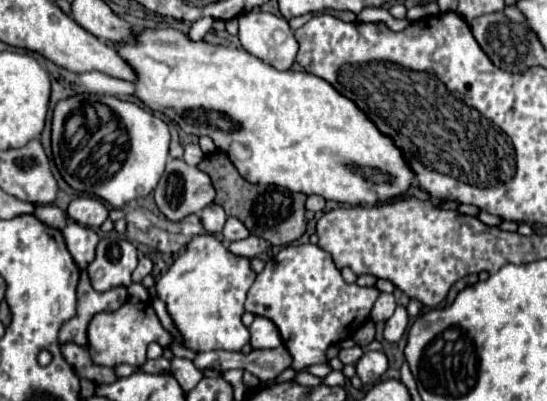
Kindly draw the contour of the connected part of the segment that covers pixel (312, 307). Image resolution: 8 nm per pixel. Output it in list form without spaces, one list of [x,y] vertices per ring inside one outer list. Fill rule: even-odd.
[[[303,244],[281,248],[265,264],[249,288],[245,310],[275,322],[285,348],[293,356],[293,368],[303,370],[305,366],[327,362],[327,348],[357,332],[359,324],[369,318],[377,296],[377,288],[347,284],[325,250],[315,244]]]

